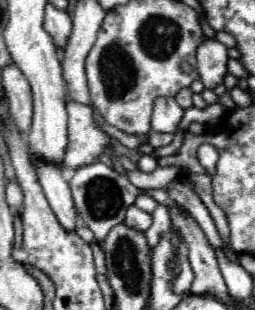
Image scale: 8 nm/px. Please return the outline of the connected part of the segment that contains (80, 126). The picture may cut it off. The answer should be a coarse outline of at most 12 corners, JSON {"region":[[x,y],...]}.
{"region":[[92,108],[68,110],[64,168],[96,162],[112,138],[96,126]]}

